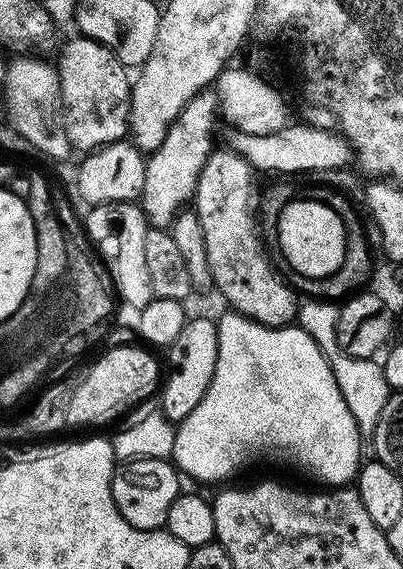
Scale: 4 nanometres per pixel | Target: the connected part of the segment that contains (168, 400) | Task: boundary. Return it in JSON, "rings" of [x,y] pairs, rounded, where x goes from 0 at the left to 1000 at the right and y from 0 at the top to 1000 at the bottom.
{"rings":[[[464,559],[457,578],[447,578],[437,599],[427,599],[409,624],[407,664],[397,673],[397,724],[414,742],[439,747],[457,733],[467,733],[467,726],[476,726],[476,719],[486,719],[486,712],[496,712],[496,698],[506,698],[506,691],[516,691],[516,677],[526,677],[541,626],[541,576],[533,562]]]}

